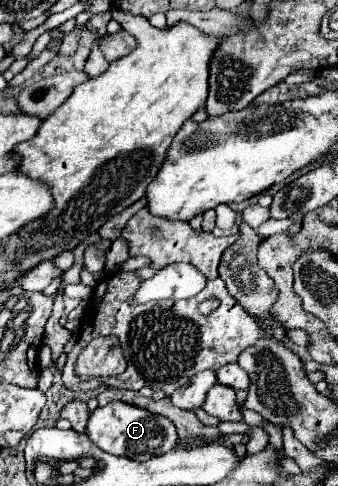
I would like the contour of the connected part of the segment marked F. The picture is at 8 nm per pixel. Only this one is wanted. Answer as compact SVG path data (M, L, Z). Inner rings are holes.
M109 402L107 406L99 406L95 412L91 412L87 420L87 434L101 450L139 462L173 450L177 442L177 430L171 420L125 402Z

